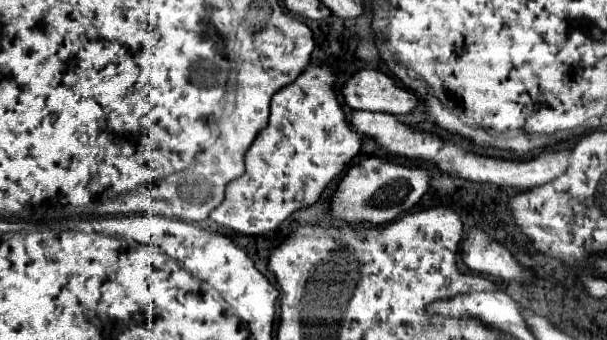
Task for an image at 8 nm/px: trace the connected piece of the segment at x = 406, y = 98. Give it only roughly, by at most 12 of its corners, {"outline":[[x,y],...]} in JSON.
{"outline":[[363,69],[343,87],[351,109],[407,115],[417,95],[383,71]]}

